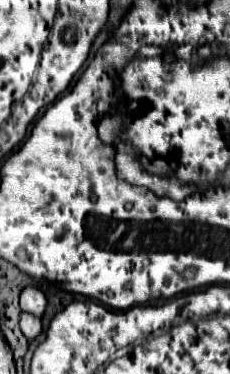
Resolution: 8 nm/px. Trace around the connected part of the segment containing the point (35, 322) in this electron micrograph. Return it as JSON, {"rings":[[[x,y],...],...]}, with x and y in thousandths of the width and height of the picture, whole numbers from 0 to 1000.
{"rings":[[[91,837],[91,858],[83,858],[83,874],[100,885],[100,896],[143,912],[170,890],[178,890],[178,853],[126,842],[126,837]]]}

